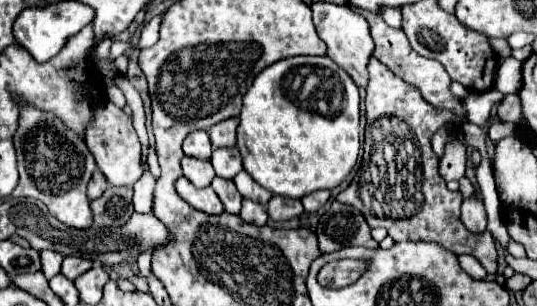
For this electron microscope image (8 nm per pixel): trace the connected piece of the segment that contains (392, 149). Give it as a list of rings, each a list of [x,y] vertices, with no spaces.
[[[370,56],[368,74],[370,74],[370,80],[366,84],[366,138],[364,138],[364,154],[362,154],[360,170],[356,172],[350,186],[336,196],[336,200],[358,208],[366,216],[366,222],[370,224],[370,228],[378,228],[378,226],[386,228],[396,242],[400,240],[436,242],[454,254],[472,254],[482,262],[482,266],[490,274],[496,274],[496,244],[492,234],[488,230],[482,234],[474,234],[462,224],[458,216],[462,196],[458,190],[452,192],[446,188],[446,180],[438,172],[438,156],[432,150],[432,136],[442,126],[446,124],[464,126],[468,119],[446,108],[436,108],[428,104],[420,96],[414,84],[400,80],[390,68],[386,68],[374,56]]]

